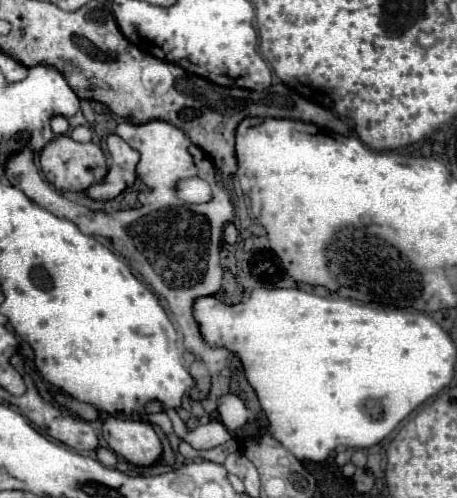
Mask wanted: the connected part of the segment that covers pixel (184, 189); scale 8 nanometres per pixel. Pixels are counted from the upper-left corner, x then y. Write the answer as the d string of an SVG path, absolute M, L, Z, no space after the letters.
M198 177L180 179L174 189L176 189L178 199L182 199L186 203L206 203L206 201L210 201L210 185L204 179L198 179Z

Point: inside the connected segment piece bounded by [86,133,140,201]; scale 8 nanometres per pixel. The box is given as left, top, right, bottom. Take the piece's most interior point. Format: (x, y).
(122, 173)

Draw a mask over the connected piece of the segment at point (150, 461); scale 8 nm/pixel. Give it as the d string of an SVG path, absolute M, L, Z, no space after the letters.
M108 417L102 427L108 447L138 467L156 465L162 459L162 443L150 423Z

